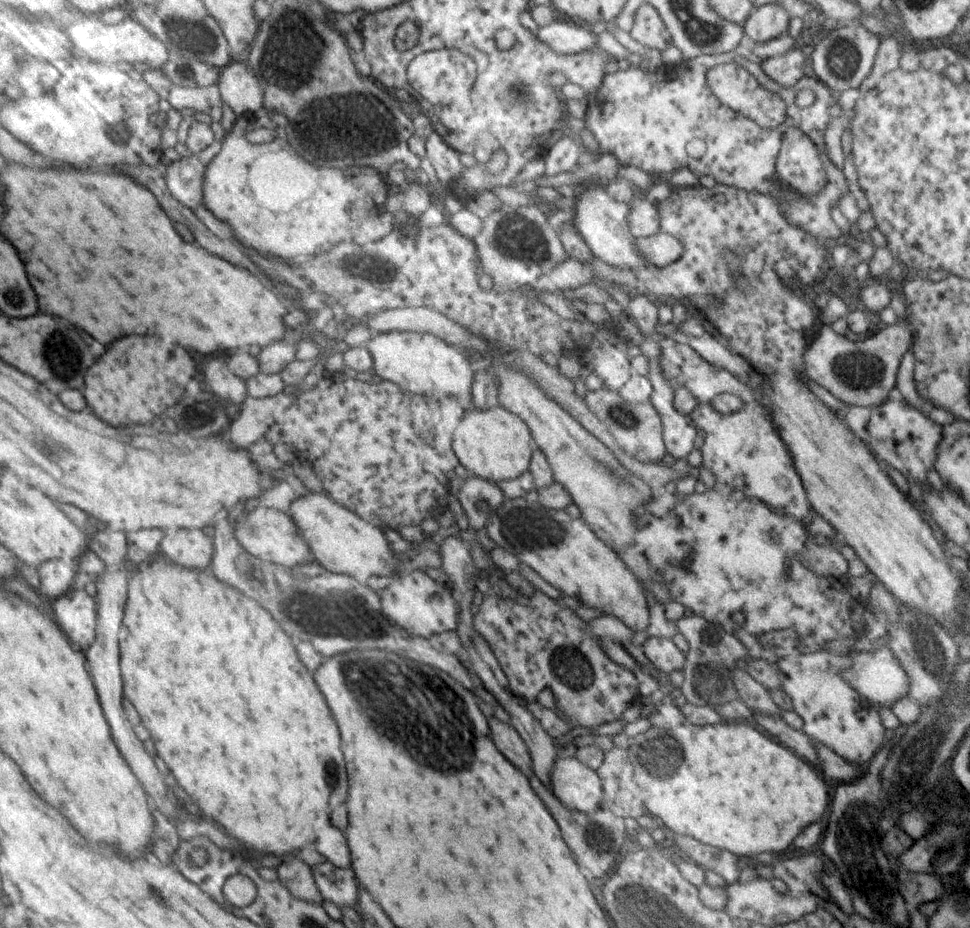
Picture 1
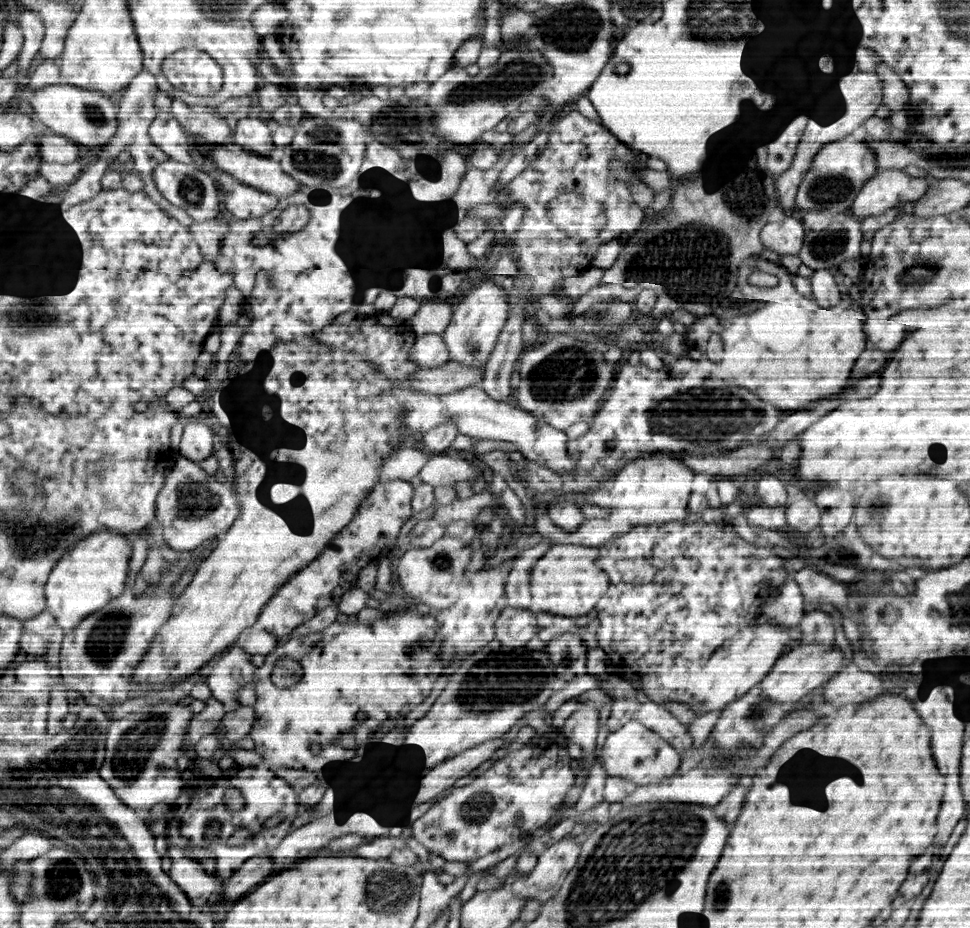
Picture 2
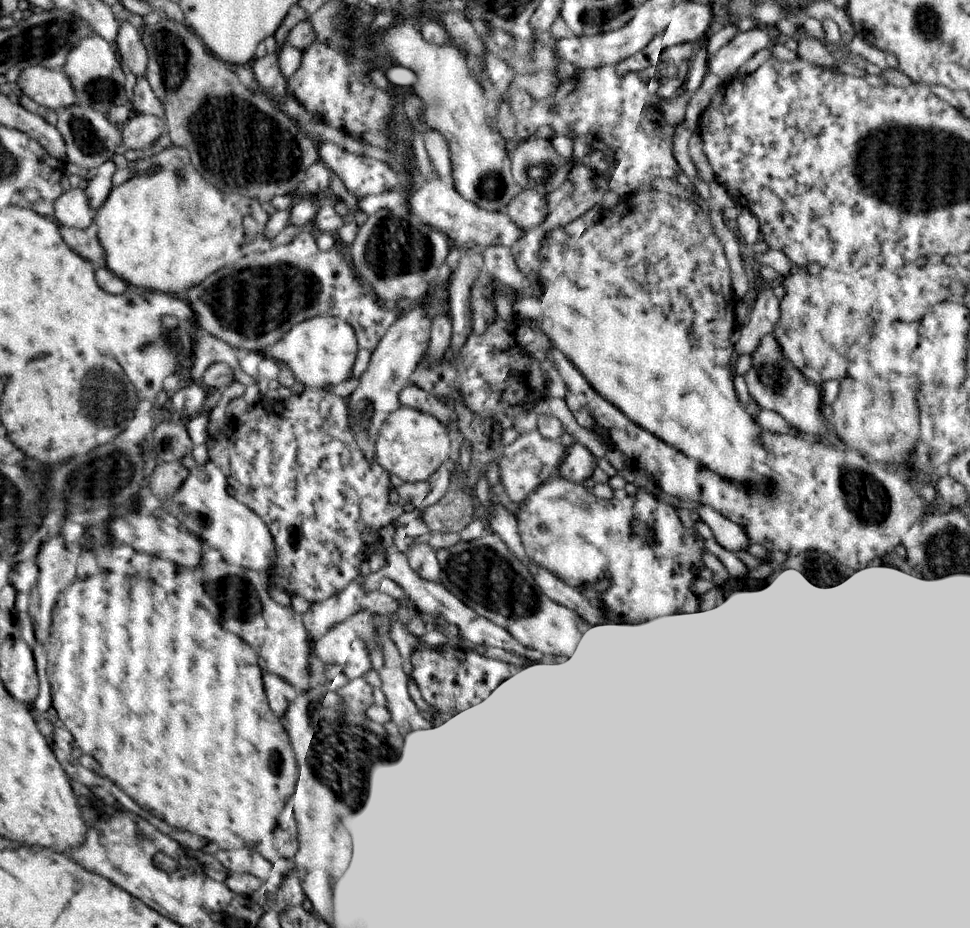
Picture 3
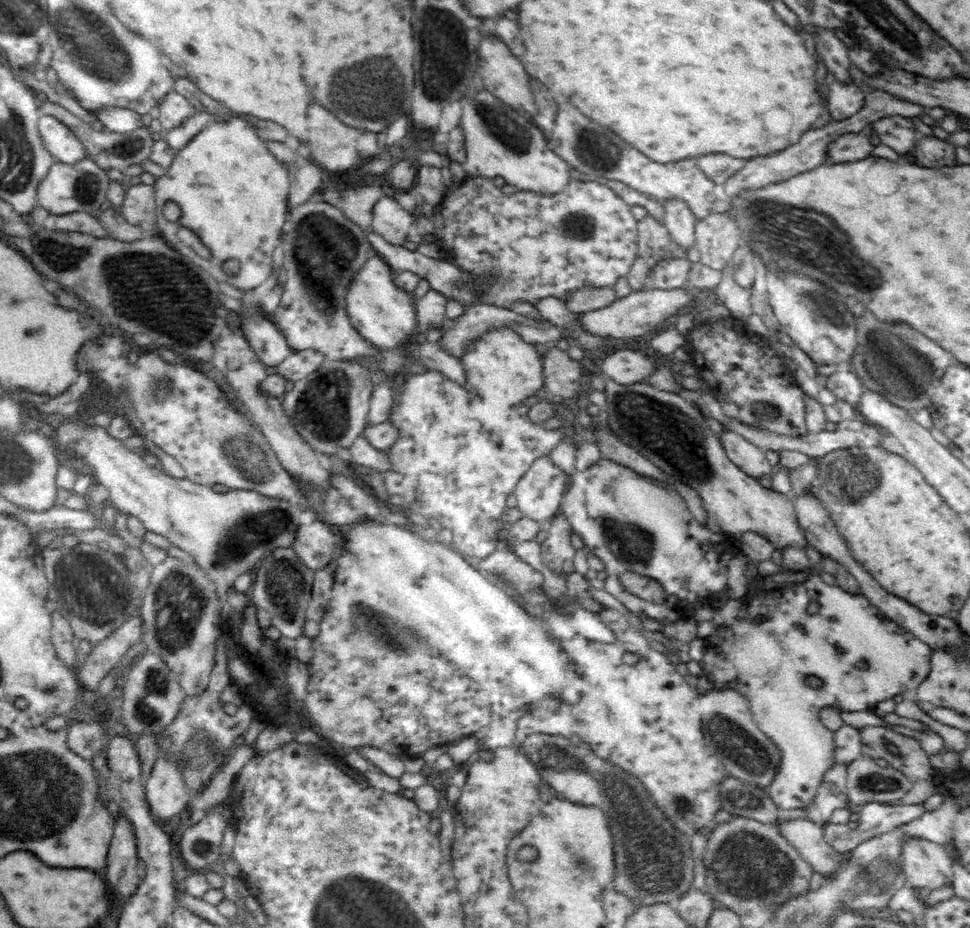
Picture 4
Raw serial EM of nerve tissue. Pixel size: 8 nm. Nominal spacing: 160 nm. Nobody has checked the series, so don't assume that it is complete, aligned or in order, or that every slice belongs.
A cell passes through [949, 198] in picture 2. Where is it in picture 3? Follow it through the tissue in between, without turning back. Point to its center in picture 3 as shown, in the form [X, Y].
[2, 111]

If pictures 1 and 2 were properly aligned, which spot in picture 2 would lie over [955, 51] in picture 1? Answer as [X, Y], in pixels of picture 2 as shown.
[73, 181]

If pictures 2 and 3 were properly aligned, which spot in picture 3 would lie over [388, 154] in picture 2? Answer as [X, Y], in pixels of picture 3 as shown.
[527, 19]

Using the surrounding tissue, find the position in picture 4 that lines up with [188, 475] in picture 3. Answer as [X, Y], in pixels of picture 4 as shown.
[475, 146]

